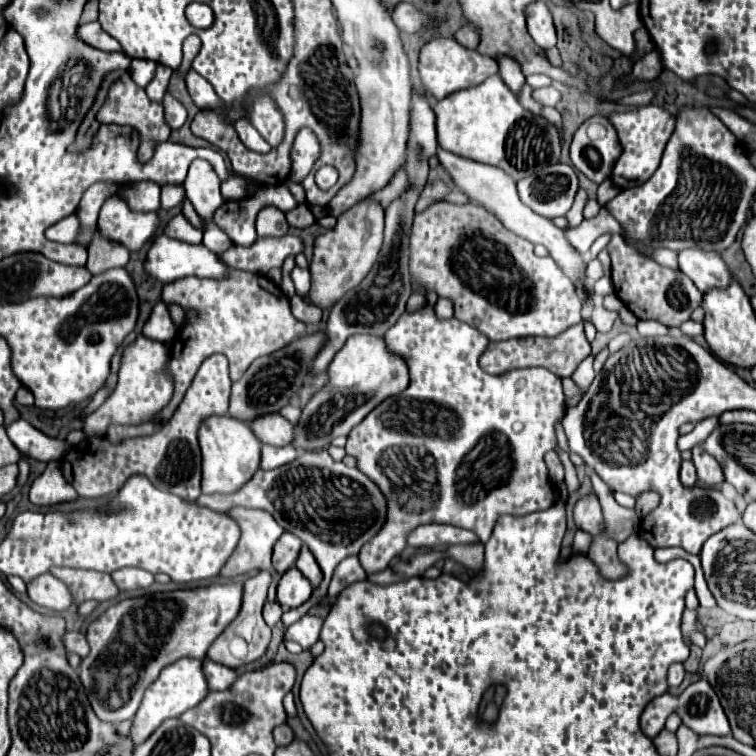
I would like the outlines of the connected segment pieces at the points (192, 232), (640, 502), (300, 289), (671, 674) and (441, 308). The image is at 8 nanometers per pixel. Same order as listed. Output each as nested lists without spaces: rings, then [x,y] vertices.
[[[175,215],[169,221],[169,225],[165,227],[165,233],[171,235],[171,237],[175,237],[175,239],[181,239],[185,243],[201,243],[201,239],[203,239],[201,229],[197,229],[195,225],[191,225],[185,215]]]
[[[653,491],[641,493],[639,499],[637,499],[637,505],[635,505],[635,511],[637,511],[639,517],[643,517],[643,515],[647,515],[653,507],[657,507],[657,503],[659,503],[659,495],[657,495],[657,493],[653,493]]]
[[[295,267],[291,271],[291,279],[295,283],[295,289],[297,289],[297,295],[307,295],[309,289],[311,289],[311,275],[307,269],[299,269]]]
[[[673,663],[673,665],[669,667],[669,671],[667,671],[667,685],[669,685],[669,687],[679,687],[681,681],[683,681],[683,677],[685,677],[683,665],[681,665],[681,663]]]
[[[439,297],[437,303],[435,303],[435,313],[439,319],[447,319],[453,315],[453,303],[447,301],[445,297]]]

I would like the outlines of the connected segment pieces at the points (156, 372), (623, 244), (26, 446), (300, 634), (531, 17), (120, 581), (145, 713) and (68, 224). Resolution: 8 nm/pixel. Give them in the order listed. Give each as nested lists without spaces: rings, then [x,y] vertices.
[[[139,335],[125,351],[119,371],[119,383],[109,399],[85,417],[85,433],[87,435],[105,435],[109,425],[141,425],[151,421],[161,413],[161,409],[171,401],[175,381],[169,373],[169,347],[165,343],[147,339]]]
[[[613,235],[607,249],[611,255],[611,279],[615,293],[639,319],[653,319],[667,327],[679,327],[691,317],[693,309],[701,305],[703,293],[689,277],[685,277],[685,273],[661,267],[653,259],[641,255],[621,235]]]
[[[19,419],[19,427],[15,423],[7,427],[7,435],[13,441],[13,445],[21,451],[21,455],[27,455],[31,459],[49,463],[49,461],[55,461],[57,457],[61,459],[65,453],[63,441],[43,435],[41,431],[37,431],[33,425],[29,425],[23,419]]]
[[[305,615],[305,617],[301,617],[297,623],[293,623],[293,625],[285,631],[285,641],[295,641],[295,643],[299,643],[303,649],[309,649],[309,647],[319,639],[321,625],[323,625],[323,619]]]
[[[535,1],[535,3],[527,5],[525,15],[527,15],[527,29],[529,29],[529,35],[533,37],[533,41],[545,51],[555,47],[555,41],[557,41],[555,27],[553,27],[553,19],[551,19],[551,13],[549,13],[545,1]]]
[[[123,567],[123,569],[117,569],[113,575],[113,581],[115,585],[121,589],[121,591],[135,591],[135,589],[147,589],[153,585],[155,581],[155,575],[145,571],[145,569],[137,569],[137,567]]]
[[[183,657],[171,665],[167,665],[161,675],[157,677],[157,681],[153,681],[143,697],[143,703],[133,719],[133,727],[129,737],[133,739],[133,743],[143,743],[165,719],[169,717],[179,717],[181,713],[197,707],[209,693],[205,675],[203,675],[203,659],[191,659],[191,657]]]
[[[69,215],[45,231],[45,237],[57,243],[73,243],[79,233],[79,221],[75,215]]]

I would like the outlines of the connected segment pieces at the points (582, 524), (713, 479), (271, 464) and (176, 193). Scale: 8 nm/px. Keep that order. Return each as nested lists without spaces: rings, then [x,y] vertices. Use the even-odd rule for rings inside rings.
[[[595,495],[579,499],[575,505],[575,525],[579,529],[585,529],[593,535],[597,535],[603,529],[603,515],[601,515],[601,505]]]
[[[699,445],[693,447],[693,463],[695,463],[695,469],[697,469],[699,483],[703,483],[707,487],[717,487],[725,481],[721,465],[709,453],[705,453]]]
[[[263,445],[261,449],[261,469],[277,469],[289,461],[295,461],[299,457],[299,451],[293,445],[287,447],[275,447],[275,445]]]
[[[163,185],[161,187],[161,209],[171,209],[185,199],[185,187],[181,185]]]

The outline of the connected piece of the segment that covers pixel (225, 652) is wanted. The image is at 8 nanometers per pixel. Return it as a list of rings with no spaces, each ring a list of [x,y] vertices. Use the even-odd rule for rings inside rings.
[[[259,571],[257,575],[253,575],[251,579],[245,581],[243,607],[237,615],[237,621],[233,621],[221,633],[221,637],[217,637],[217,641],[213,641],[213,645],[207,651],[207,659],[235,669],[235,667],[247,665],[251,661],[257,661],[259,657],[265,655],[265,651],[269,647],[269,641],[271,641],[271,629],[265,625],[261,611],[263,611],[263,605],[265,605],[265,599],[267,599],[267,589],[271,585],[271,579],[273,579],[271,571]]]

